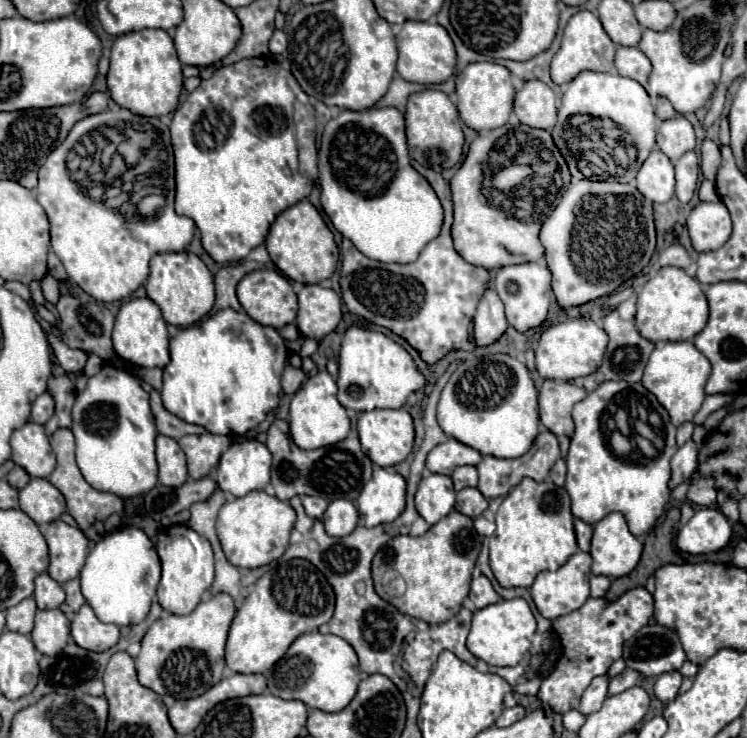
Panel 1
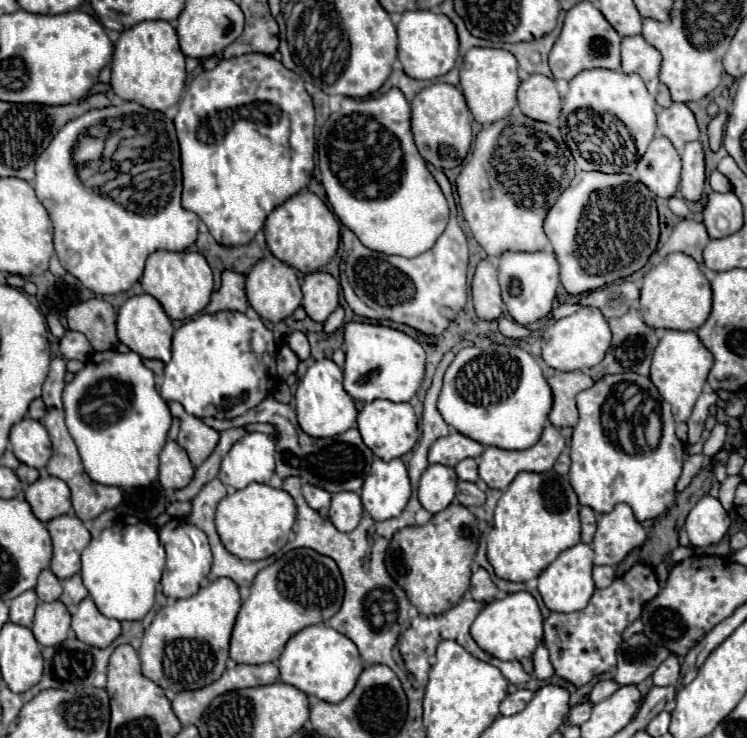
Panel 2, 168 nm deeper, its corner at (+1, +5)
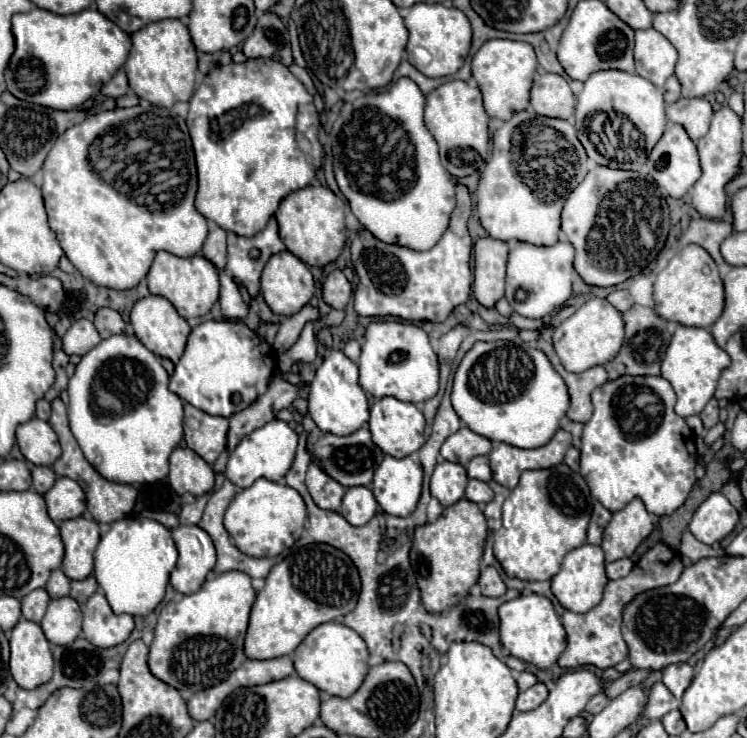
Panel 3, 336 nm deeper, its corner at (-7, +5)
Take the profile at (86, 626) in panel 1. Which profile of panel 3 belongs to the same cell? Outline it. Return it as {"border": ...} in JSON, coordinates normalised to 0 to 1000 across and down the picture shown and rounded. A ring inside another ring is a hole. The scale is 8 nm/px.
{"border":[[[138,804],[119,809],[111,828],[111,860],[127,877],[154,877],[178,855],[175,833],[154,833]]]}

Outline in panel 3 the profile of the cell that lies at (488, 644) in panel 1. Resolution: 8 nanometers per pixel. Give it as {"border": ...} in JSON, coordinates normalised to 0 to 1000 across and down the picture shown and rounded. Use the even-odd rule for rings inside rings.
{"border":[[[697,806],[668,822],[668,863],[671,874],[692,893],[724,907],[735,907],[756,879],[756,852],[740,825],[740,817],[727,806]]]}

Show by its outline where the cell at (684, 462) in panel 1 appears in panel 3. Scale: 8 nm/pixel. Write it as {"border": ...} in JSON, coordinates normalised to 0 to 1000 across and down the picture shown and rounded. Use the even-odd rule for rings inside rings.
{"border":[[[952,541],[946,546],[946,551],[938,557],[938,570],[941,570],[941,579],[954,579],[960,570],[963,570],[963,551],[960,551],[960,541]]]}

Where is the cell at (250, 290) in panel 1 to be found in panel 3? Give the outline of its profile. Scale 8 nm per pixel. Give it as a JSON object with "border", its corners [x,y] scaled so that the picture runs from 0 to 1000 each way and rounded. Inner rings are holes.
{"border":[[[376,340],[352,364],[349,400],[368,427],[395,427],[422,400],[422,381],[406,354]]]}

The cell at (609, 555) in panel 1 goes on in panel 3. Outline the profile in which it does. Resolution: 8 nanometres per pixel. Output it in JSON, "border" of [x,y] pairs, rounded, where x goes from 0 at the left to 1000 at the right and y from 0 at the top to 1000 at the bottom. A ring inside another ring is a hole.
{"border":[[[847,676],[831,692],[823,692],[807,722],[805,744],[810,747],[810,760],[826,760],[845,755],[847,747],[869,728],[874,720],[871,698],[866,695],[858,676]]]}

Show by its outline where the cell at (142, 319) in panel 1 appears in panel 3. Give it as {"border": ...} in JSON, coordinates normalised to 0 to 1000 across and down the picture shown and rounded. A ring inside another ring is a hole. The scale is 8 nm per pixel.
{"border":[[[213,400],[191,402],[191,405],[186,405],[178,413],[178,419],[175,419],[175,443],[178,443],[181,457],[202,478],[207,478],[213,484],[224,484],[232,492],[237,492],[240,484],[245,481],[245,473],[248,473],[248,465],[250,465],[250,454],[256,449],[253,440],[250,440],[250,435],[242,432],[242,427],[237,427],[234,416],[221,402],[213,402]]]}

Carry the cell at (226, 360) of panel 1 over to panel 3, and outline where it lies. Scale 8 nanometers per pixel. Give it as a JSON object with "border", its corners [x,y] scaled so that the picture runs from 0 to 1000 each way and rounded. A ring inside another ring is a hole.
{"border":[[[282,432],[256,446],[248,478],[229,508],[226,527],[280,562],[309,565],[317,557],[331,554],[360,527],[360,516],[371,500],[368,489],[368,476],[355,457],[336,449],[325,435]]]}

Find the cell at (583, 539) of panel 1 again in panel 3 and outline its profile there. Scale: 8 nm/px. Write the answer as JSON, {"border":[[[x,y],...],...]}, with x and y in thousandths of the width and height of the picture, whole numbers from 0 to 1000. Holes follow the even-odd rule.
{"border":[[[797,679],[794,684],[794,695],[791,695],[791,709],[788,709],[788,720],[786,720],[786,736],[797,736],[802,738],[805,736],[805,725],[813,714],[818,703],[818,692],[813,692],[805,682]]]}

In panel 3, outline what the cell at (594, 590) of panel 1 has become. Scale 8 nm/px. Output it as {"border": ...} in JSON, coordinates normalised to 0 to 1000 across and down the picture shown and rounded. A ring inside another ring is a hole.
{"border":[[[829,757],[829,760],[821,760],[821,763],[813,763],[813,785],[818,785],[818,787],[831,785],[831,782],[842,779],[845,771],[847,771],[845,757]]]}

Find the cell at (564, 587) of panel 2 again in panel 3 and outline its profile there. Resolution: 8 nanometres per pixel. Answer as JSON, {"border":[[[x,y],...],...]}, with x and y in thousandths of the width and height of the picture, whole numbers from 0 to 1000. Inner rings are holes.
{"border":[[[783,736],[762,747],[751,763],[751,774],[738,785],[740,806],[756,825],[767,831],[786,831],[788,825],[794,825],[805,814],[810,793],[813,793],[813,782],[810,782],[807,747],[802,738],[791,738],[791,736]]]}

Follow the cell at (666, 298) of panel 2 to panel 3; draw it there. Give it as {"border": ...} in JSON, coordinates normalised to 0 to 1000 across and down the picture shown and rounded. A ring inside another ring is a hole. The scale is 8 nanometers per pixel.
{"border":[[[897,317],[890,335],[881,344],[878,354],[884,354],[884,364],[878,374],[874,392],[877,421],[893,435],[904,435],[922,443],[952,443],[968,421],[968,383],[960,370],[960,359],[952,346],[933,332],[920,332],[912,340],[904,340],[901,332],[905,325],[897,324]]]}

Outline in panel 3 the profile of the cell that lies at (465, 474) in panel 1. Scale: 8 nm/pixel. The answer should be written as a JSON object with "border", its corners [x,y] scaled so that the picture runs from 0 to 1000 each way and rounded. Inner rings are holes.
{"border":[[[633,619],[625,630],[625,644],[641,652],[657,652],[657,636],[652,619]]]}

